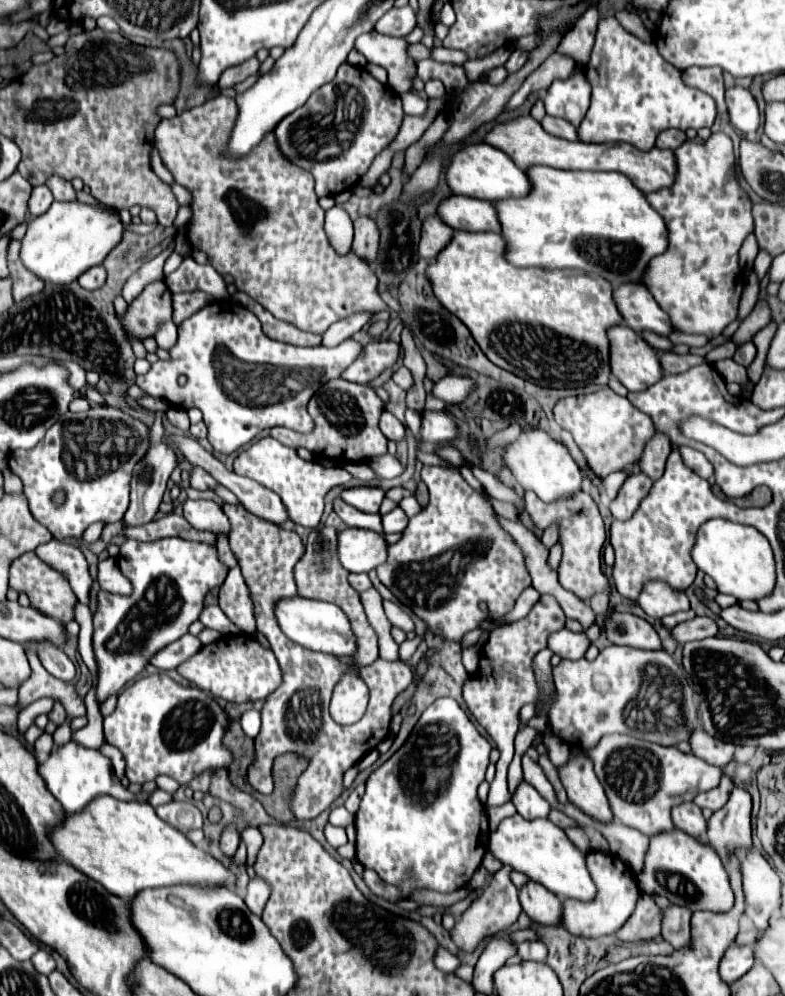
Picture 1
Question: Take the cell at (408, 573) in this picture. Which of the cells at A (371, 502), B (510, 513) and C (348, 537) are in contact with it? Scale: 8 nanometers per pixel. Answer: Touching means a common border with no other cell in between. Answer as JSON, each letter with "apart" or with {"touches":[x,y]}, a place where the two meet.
{"A":"apart","B":{"touches":[492,506]},"C":{"touches":[386,558]}}

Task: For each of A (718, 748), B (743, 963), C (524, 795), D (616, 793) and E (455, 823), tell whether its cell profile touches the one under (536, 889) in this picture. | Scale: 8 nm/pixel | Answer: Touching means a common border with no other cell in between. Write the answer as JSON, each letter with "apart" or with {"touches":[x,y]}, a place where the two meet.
{"A":"apart","B":"apart","C":"apart","D":"apart","E":"apart"}

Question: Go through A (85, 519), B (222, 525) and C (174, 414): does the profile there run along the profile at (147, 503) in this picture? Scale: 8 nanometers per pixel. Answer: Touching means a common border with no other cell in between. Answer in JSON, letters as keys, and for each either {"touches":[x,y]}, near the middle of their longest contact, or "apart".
{"A":{"touches":[130,480]},"B":"apart","C":"apart"}

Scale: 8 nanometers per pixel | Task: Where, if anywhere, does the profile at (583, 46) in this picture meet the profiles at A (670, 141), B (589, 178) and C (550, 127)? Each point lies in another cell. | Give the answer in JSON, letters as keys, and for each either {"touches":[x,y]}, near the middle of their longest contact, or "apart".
{"A":"apart","B":"apart","C":"apart"}

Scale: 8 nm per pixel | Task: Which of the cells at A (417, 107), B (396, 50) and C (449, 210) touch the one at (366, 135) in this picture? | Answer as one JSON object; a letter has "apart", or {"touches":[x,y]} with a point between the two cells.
{"A":{"touches":[401,105]},"B":{"touches":[392,89]},"C":"apart"}

